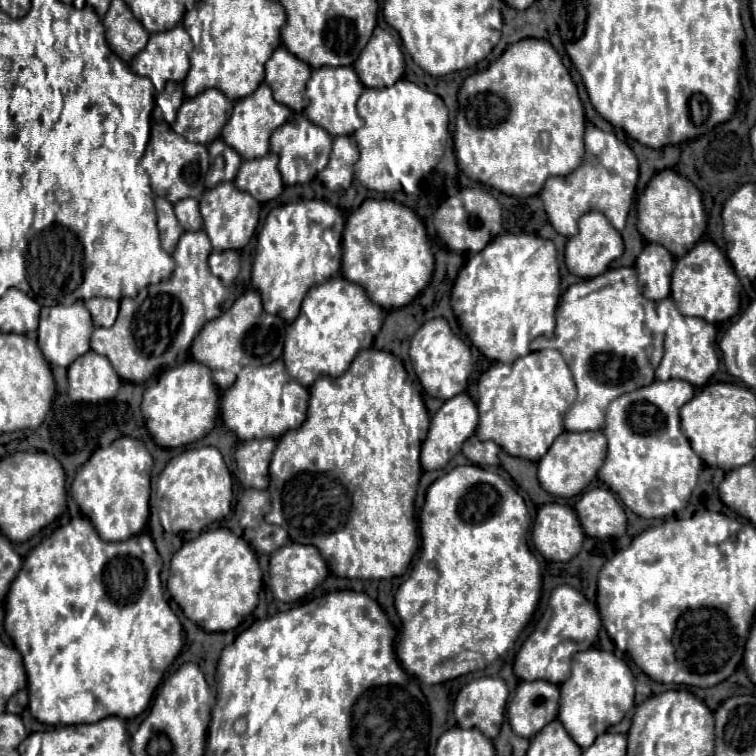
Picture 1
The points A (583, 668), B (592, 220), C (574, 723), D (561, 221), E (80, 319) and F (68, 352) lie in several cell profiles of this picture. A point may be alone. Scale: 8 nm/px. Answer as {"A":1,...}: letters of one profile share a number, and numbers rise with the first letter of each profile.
{"A":1,"B":2,"C":1,"D":3,"E":4,"F":4}

